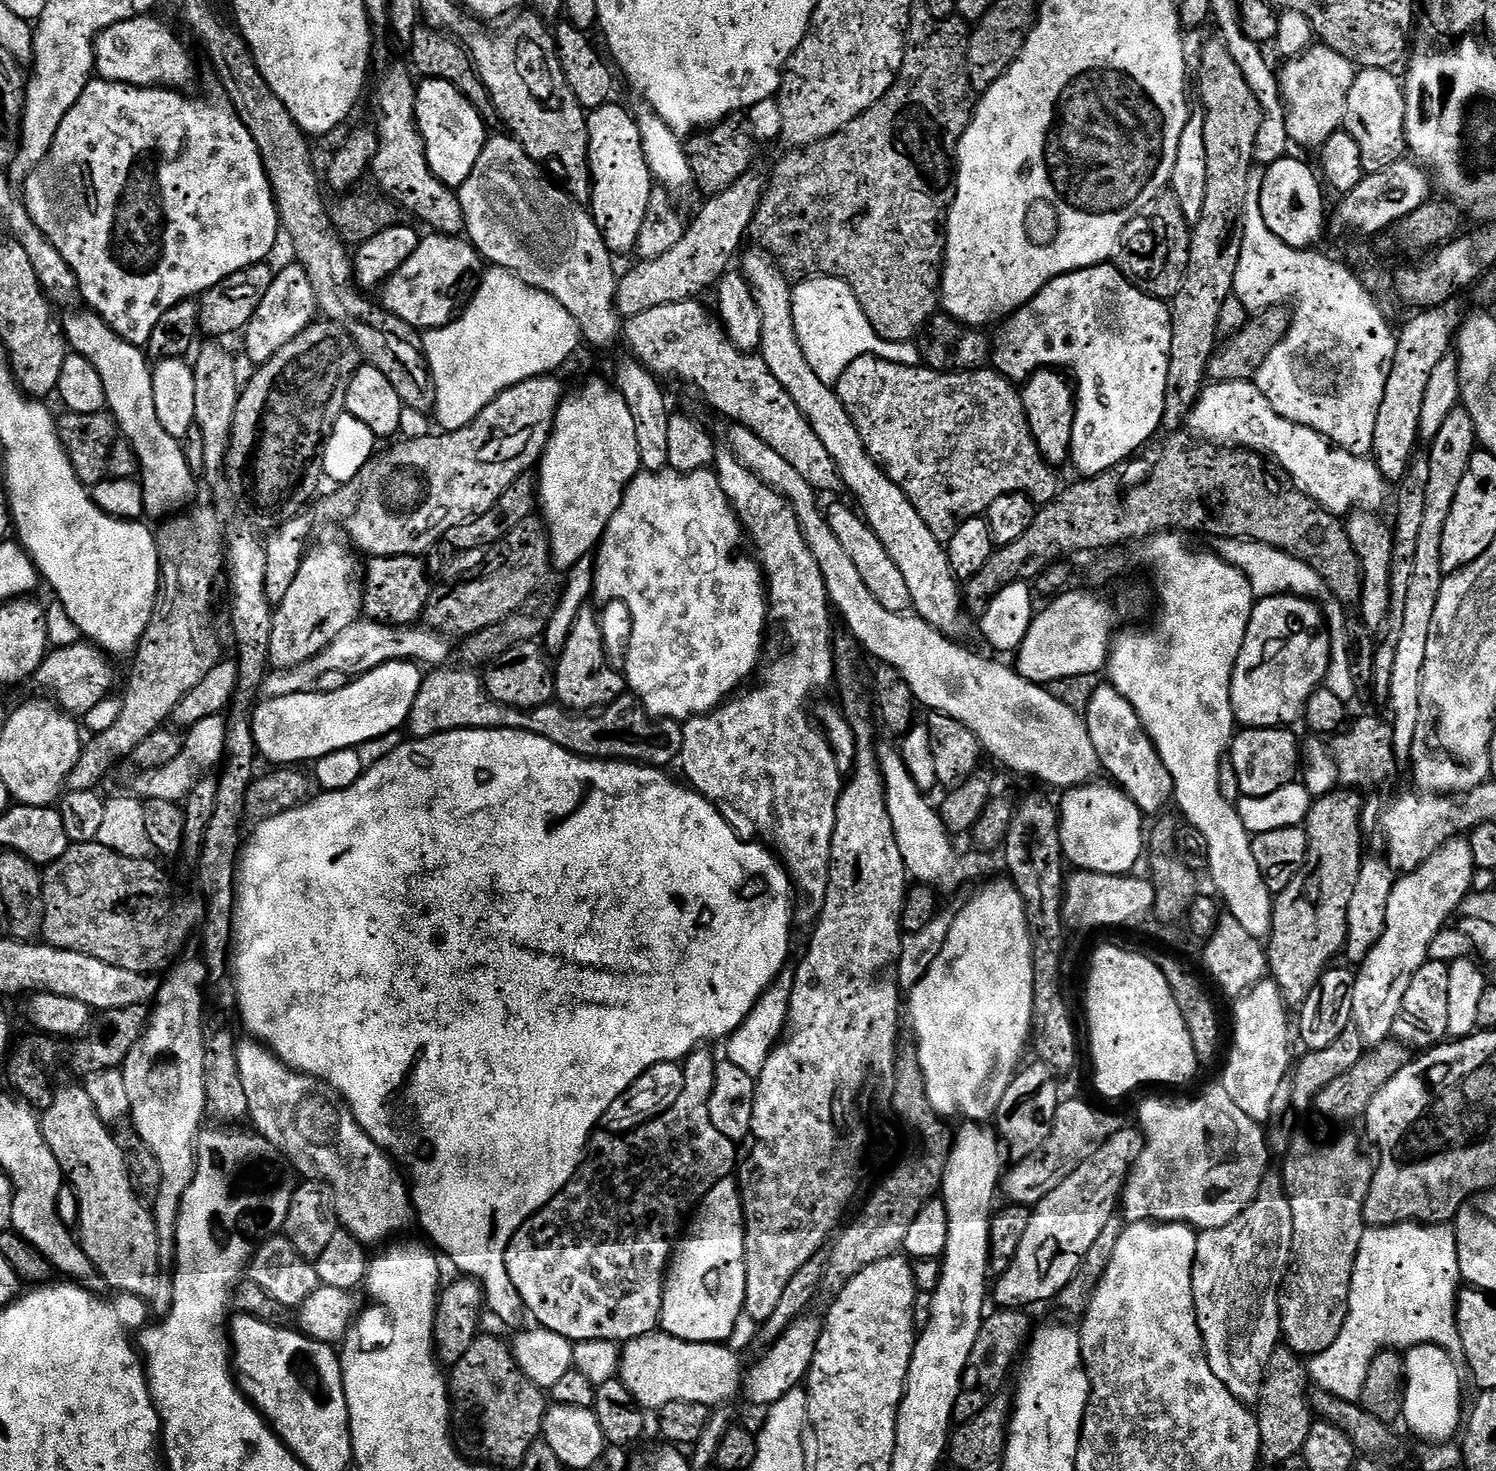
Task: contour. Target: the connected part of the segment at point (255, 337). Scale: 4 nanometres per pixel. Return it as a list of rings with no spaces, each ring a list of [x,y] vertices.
[[[292,262],[289,268],[284,268],[275,273],[272,278],[270,290],[266,290],[266,298],[258,306],[254,318],[244,329],[242,339],[244,339],[244,352],[253,360],[253,365],[264,364],[282,346],[286,346],[302,330],[306,330],[308,325],[317,319],[318,309],[314,290],[310,290],[310,278],[306,278],[306,270],[301,268],[299,263]]]

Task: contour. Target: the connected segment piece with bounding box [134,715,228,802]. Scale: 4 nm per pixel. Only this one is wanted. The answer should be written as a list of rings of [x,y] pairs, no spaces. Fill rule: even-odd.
[[[223,715],[202,718],[202,722],[187,729],[180,745],[180,753],[172,762],[166,762],[161,768],[149,768],[139,773],[135,795],[145,801],[150,799],[183,801],[188,797],[190,790],[197,784],[200,777],[211,773],[221,763],[226,746],[227,729],[228,725]],[[212,767],[214,768],[212,769]]]

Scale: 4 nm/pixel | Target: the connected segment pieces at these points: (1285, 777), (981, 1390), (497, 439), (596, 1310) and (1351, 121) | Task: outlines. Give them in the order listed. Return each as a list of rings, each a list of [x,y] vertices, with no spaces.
[[[1287,727],[1244,728],[1235,733],[1230,759],[1234,770],[1238,770],[1238,786],[1243,795],[1274,794],[1274,790],[1282,790],[1282,786],[1297,779],[1301,767],[1301,741]]]
[[[1001,1308],[993,1313],[993,1316],[992,1313],[985,1315],[978,1330],[978,1342],[974,1342],[974,1350],[970,1350],[968,1365],[960,1383],[960,1393],[952,1411],[952,1419],[957,1425],[970,1422],[970,1418],[977,1416],[996,1397],[996,1393],[1005,1387],[1004,1379],[1012,1368],[1012,1359],[1021,1355],[1030,1336],[1027,1311]]]
[[[552,374],[535,376],[515,384],[513,388],[498,394],[498,398],[489,402],[480,411],[478,418],[474,418],[462,430],[404,440],[394,445],[389,452],[381,451],[369,460],[356,479],[335,489],[336,493],[324,504],[325,514],[344,524],[348,531],[347,539],[357,549],[360,547],[362,551],[369,552],[369,557],[423,557],[427,548],[443,541],[446,530],[471,520],[473,516],[486,514],[518,477],[539,465],[540,455],[544,453],[552,433],[556,408],[566,395],[566,388],[556,378]]]
[[[708,1046],[695,1048],[683,1061],[682,1094],[678,1094],[678,1098],[675,1100],[674,1106],[670,1106],[670,1110],[658,1114],[658,1118],[625,1131],[623,1134],[603,1130],[593,1132],[592,1139],[588,1142],[586,1155],[572,1181],[561,1192],[556,1193],[555,1198],[546,1207],[535,1213],[532,1219],[527,1220],[514,1234],[514,1238],[509,1242],[506,1250],[506,1270],[510,1274],[510,1282],[514,1282],[514,1290],[518,1290],[518,1294],[522,1294],[522,1302],[527,1315],[531,1319],[533,1316],[536,1319],[533,1321],[539,1327],[554,1330],[554,1334],[562,1334],[562,1338],[573,1342],[582,1340],[627,1342],[655,1332],[660,1328],[664,1282],[668,1265],[672,1259],[674,1245],[677,1243],[693,1209],[699,1205],[706,1194],[710,1194],[710,1190],[714,1190],[714,1186],[718,1186],[718,1182],[729,1179],[738,1168],[737,1141],[726,1138],[726,1134],[714,1130],[714,1122],[710,1122],[710,1094],[714,1094],[717,1063],[717,1057],[712,1057],[712,1052]]]
[[[1365,68],[1357,71],[1344,107],[1343,127],[1358,142],[1365,173],[1394,166],[1406,152],[1404,143],[1404,90],[1395,71],[1387,68]]]

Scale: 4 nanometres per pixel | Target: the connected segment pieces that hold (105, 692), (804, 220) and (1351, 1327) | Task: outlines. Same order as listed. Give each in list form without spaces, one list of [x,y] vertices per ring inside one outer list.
[[[81,642],[74,646],[65,648],[52,648],[48,655],[44,657],[44,664],[36,672],[35,683],[40,683],[51,699],[59,707],[63,708],[69,716],[82,718],[98,702],[109,699],[113,695],[112,687],[116,684],[116,668],[112,665],[112,660],[100,648],[95,648],[92,644]]]
[[[922,3],[912,6],[912,15],[908,17],[908,26],[904,37],[904,61],[896,81],[890,90],[868,112],[862,113],[854,122],[850,122],[830,138],[819,140],[807,148],[792,148],[772,168],[772,177],[767,177],[766,187],[761,191],[760,204],[756,207],[756,216],[750,227],[751,239],[756,239],[755,247],[771,256],[772,261],[779,266],[780,271],[789,278],[811,278],[814,276],[829,276],[835,280],[845,280],[852,293],[858,298],[870,326],[884,340],[893,340],[899,344],[919,337],[925,322],[934,315],[942,304],[940,281],[944,267],[944,243],[946,240],[946,225],[948,209],[952,207],[954,195],[954,157],[960,147],[962,134],[972,121],[974,111],[974,89],[968,77],[968,37],[969,29],[965,21],[959,18],[943,20]]]
[[[1413,1223],[1391,1224],[1385,1228],[1365,1227],[1349,1286],[1349,1313],[1346,1314],[1345,1326],[1328,1350],[1307,1361],[1309,1381],[1338,1398],[1356,1402],[1362,1394],[1362,1386],[1366,1386],[1366,1370],[1370,1370],[1370,1362],[1374,1362],[1377,1354],[1417,1348],[1423,1344],[1433,1344],[1446,1350],[1456,1368],[1467,1369],[1456,1321],[1456,1297],[1461,1291],[1455,1227]]]

